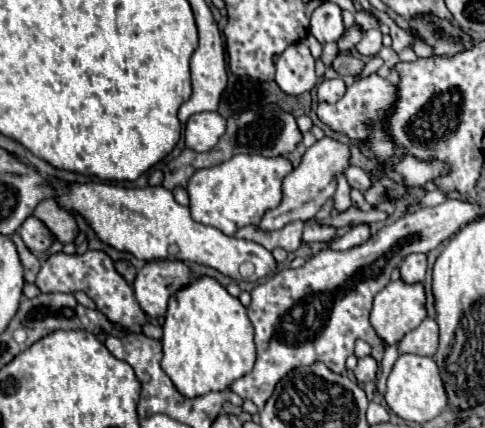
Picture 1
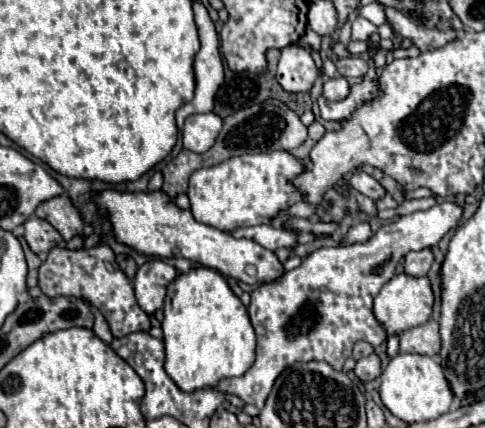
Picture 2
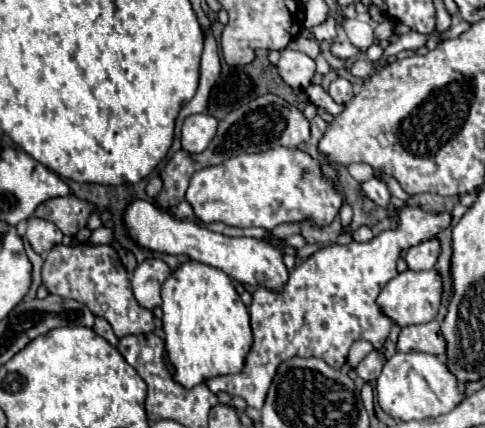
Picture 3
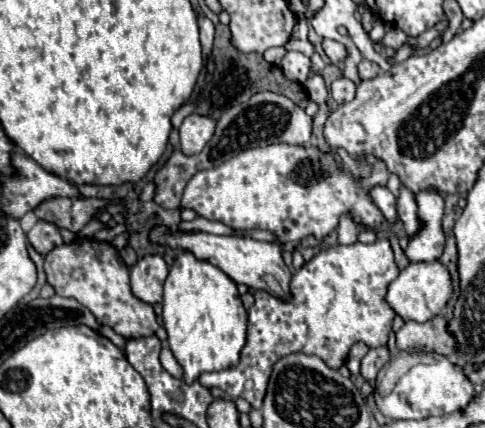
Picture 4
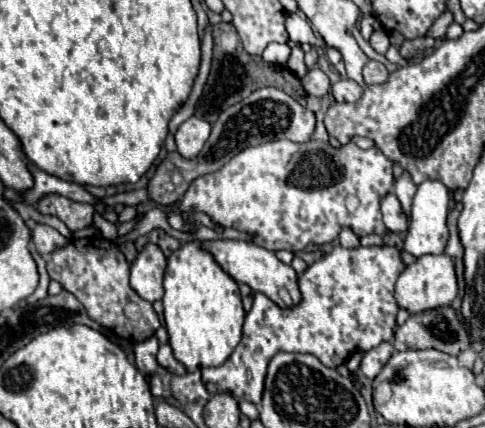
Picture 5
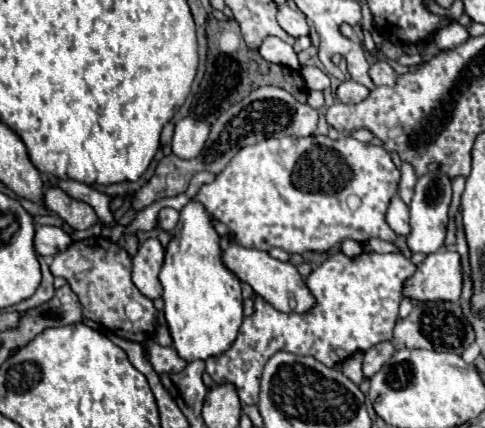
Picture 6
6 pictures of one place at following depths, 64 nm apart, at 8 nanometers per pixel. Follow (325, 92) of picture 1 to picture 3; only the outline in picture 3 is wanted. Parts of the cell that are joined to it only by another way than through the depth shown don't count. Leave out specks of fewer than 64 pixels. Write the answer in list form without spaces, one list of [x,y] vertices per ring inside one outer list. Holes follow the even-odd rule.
[[[336,78],[334,82],[330,82],[330,88],[328,88],[328,94],[332,96],[334,102],[338,104],[346,104],[352,100],[354,96],[354,86],[348,78]]]

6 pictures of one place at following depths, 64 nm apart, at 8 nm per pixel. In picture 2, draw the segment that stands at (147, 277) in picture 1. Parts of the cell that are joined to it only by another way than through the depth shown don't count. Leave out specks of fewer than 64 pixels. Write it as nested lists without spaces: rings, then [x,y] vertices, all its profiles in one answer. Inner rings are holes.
[[[160,258],[144,262],[134,276],[134,292],[140,308],[146,314],[154,314],[164,306],[166,284],[178,276],[176,268]]]

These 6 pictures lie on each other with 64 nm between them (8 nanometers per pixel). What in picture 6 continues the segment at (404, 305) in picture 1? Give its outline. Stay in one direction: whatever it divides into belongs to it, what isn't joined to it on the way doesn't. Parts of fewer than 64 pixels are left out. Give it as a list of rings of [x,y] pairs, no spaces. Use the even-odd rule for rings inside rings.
[[[434,252],[418,266],[416,274],[406,282],[404,296],[422,300],[458,302],[462,294],[462,264],[458,252]]]

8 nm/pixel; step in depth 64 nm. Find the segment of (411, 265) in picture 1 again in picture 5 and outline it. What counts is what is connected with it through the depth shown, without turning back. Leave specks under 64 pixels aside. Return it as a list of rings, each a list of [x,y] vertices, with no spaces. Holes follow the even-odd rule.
[[[424,180],[418,186],[418,192],[412,202],[412,212],[410,212],[410,228],[404,240],[406,252],[410,252],[416,258],[424,254],[444,252],[444,246],[448,242],[448,226],[446,226],[448,204],[450,204],[450,190],[444,184],[440,184],[440,180]]]

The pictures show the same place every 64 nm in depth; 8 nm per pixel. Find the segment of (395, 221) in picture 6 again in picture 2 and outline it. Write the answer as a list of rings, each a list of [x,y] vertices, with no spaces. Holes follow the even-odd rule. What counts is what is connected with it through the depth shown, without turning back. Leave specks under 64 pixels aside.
[[[356,170],[356,172],[352,174],[352,178],[350,178],[350,184],[352,184],[358,192],[362,192],[364,196],[372,198],[374,202],[382,200],[384,194],[386,194],[386,190],[382,188],[382,184],[376,182],[372,176],[368,176],[364,170]]]

